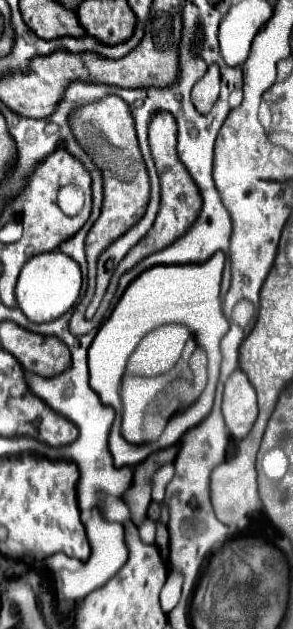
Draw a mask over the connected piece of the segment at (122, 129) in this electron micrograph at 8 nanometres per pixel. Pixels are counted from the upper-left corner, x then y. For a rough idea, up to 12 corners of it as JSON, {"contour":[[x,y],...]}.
{"contour":[[106,95],[70,129],[104,179],[86,237],[100,253],[144,215],[150,181],[128,105]]}

